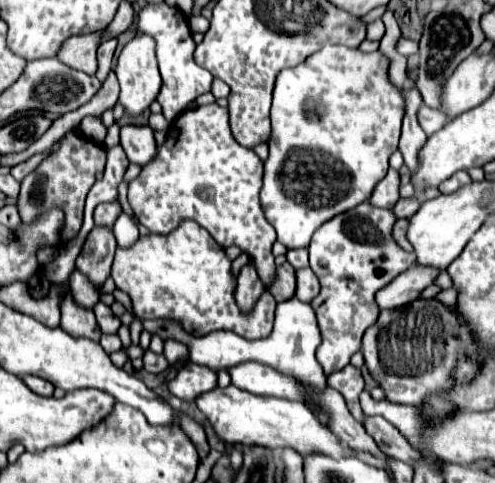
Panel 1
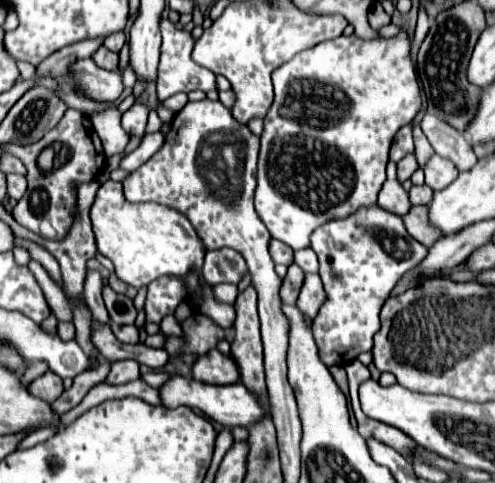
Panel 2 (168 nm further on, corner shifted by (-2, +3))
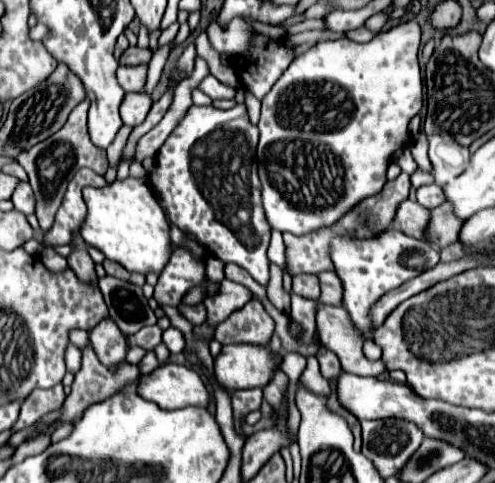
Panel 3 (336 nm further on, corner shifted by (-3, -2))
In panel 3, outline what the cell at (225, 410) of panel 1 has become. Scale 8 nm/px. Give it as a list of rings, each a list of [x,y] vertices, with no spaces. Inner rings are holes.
[[[163,363],[149,375],[139,375],[137,395],[159,403],[163,409],[179,409],[187,405],[209,405],[207,389],[193,367]]]

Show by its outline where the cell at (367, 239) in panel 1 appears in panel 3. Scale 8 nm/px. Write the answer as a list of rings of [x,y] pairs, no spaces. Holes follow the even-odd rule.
[[[389,229],[375,237],[373,241],[353,241],[353,239],[335,239],[331,245],[331,259],[335,273],[343,281],[343,307],[349,311],[353,323],[359,327],[365,339],[371,337],[369,329],[369,307],[387,291],[397,289],[405,281],[421,275],[427,269],[433,269],[439,263],[439,251],[435,251],[425,241],[407,237],[397,229]]]

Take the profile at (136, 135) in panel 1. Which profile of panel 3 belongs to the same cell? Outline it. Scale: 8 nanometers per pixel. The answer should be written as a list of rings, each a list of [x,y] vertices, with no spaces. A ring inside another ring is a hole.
[[[125,93],[123,103],[119,107],[123,123],[129,127],[143,123],[143,119],[147,117],[147,113],[151,109],[151,103],[153,103],[151,95],[147,95],[147,93]]]

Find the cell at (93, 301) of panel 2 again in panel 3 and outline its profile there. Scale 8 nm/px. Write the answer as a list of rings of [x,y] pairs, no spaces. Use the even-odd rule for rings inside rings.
[[[105,319],[105,323],[99,323],[95,329],[91,329],[89,341],[105,367],[121,363],[127,355],[127,339],[111,319]]]

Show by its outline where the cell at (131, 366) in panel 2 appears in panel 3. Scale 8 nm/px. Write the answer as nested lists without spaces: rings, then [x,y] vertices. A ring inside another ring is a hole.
[[[147,351],[147,355],[143,357],[143,361],[139,363],[139,369],[141,369],[141,373],[143,375],[147,375],[147,373],[151,373],[153,369],[157,369],[159,367],[159,361],[157,361],[157,357],[155,357],[155,351]]]

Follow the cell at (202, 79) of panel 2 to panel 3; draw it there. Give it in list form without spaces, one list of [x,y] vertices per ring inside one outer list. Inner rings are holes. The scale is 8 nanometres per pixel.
[[[205,77],[201,83],[199,83],[199,89],[203,93],[207,93],[211,99],[233,99],[235,97],[235,87],[229,87],[225,83],[221,83],[219,79],[215,77]]]

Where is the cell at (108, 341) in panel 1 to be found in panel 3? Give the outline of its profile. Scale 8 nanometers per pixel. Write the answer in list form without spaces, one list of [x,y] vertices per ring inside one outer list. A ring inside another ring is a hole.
[[[151,325],[151,327],[143,327],[141,331],[137,331],[135,335],[129,337],[131,345],[139,345],[147,351],[155,349],[161,343],[161,327],[159,325]]]

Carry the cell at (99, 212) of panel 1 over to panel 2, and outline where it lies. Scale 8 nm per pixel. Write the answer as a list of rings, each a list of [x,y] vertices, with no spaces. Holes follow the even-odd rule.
[[[108,180],[106,184],[100,186],[90,216],[92,216],[90,220],[96,234],[98,252],[112,260],[116,268],[116,276],[122,282],[140,290],[142,286],[148,286],[150,282],[162,276],[174,276],[184,284],[186,296],[192,298],[194,290],[188,286],[186,276],[188,272],[198,272],[200,302],[196,304],[196,312],[208,316],[222,330],[230,330],[234,326],[236,310],[226,302],[218,302],[214,296],[214,286],[204,280],[202,264],[204,264],[206,246],[198,238],[194,226],[186,222],[182,212],[158,204],[130,204],[122,194],[122,184]]]

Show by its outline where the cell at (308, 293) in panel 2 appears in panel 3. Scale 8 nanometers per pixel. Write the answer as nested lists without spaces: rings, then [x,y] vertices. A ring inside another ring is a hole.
[[[319,305],[317,329],[321,345],[337,353],[343,371],[373,377],[387,371],[383,359],[371,361],[363,355],[363,335],[359,335],[359,329],[351,323],[351,317],[343,307]]]

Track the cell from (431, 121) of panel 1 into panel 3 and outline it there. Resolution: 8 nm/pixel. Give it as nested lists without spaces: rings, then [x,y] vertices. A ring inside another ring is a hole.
[[[441,135],[429,137],[429,161],[437,185],[459,177],[469,165],[469,151],[455,141],[445,141]]]

